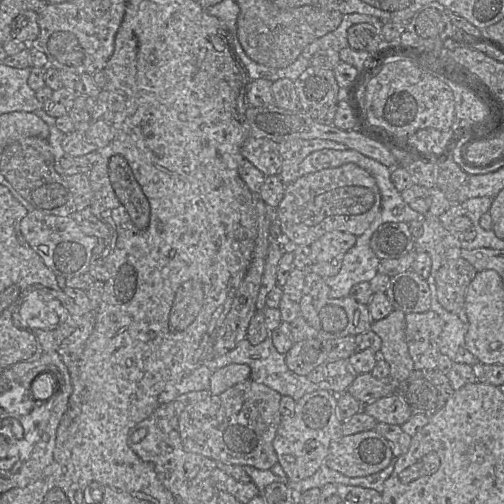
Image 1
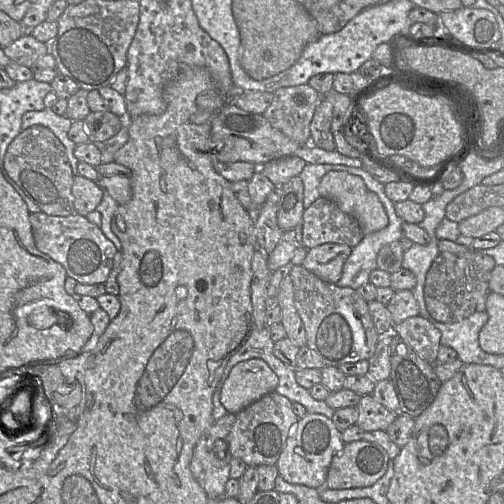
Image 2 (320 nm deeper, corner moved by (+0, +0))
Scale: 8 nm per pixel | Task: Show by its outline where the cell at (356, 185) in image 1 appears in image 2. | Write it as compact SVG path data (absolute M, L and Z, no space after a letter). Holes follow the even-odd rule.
M319 197L304 209L300 225L300 244L311 249L325 243L345 244L355 247L363 238L363 233L355 218L343 212L337 204L327 198Z

